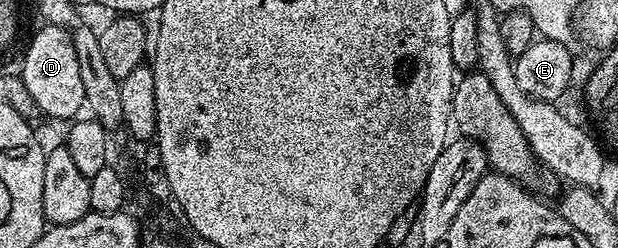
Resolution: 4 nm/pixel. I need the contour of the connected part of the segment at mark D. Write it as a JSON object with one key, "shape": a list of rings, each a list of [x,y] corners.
{"shape":[[[48,24],[42,27],[25,50],[25,63],[22,64],[21,70],[19,69],[19,77],[23,80],[27,92],[31,92],[35,104],[39,104],[41,113],[46,119],[76,119],[85,106],[85,97],[83,79],[79,77],[79,56],[75,56],[70,31]]]}

